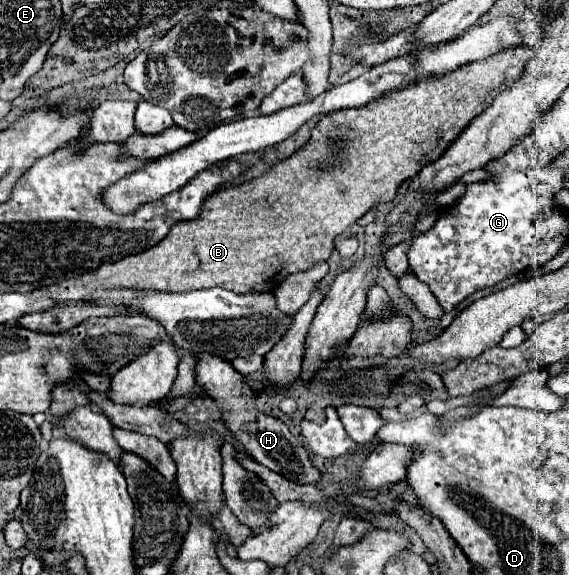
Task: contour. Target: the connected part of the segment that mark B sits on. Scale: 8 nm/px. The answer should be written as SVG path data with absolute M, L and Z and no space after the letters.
M519 45L519 47L507 47L507 49L501 49L499 53L495 55L489 55L485 59L479 59L479 61L473 61L473 63L467 63L465 67L459 67L457 71L449 71L441 77L427 77L427 79L421 79L421 83L413 83L409 87L403 87L403 89L397 89L397 91L391 91L387 95L381 95L379 99L367 103L365 107L351 107L351 109L341 109L341 111L333 111L333 113L327 113L319 123L317 127L313 129L313 135L309 139L309 143L305 147L301 147L295 155L291 155L289 159L285 161L279 161L273 169L269 169L263 177L257 177L249 183L243 183L239 187L227 187L227 189L217 189L215 193L211 193L205 201L203 201L203 207L201 207L201 213L193 219L193 221L179 221L175 227L171 227L169 235L157 243L157 247L151 247L151 249L145 249L137 255L129 255L117 263L103 263L99 269L95 271L89 271L89 273L83 273L83 275L77 275L77 277L71 277L71 279L65 279L61 283L55 283L55 285L49 285L49 287L43 287L43 289L35 289L31 293L33 299L41 299L41 297L47 297L51 301L55 301L55 305L49 309L49 311L41 311L41 313L29 313L29 315L23 315L21 319L17 319L17 325L19 327L25 327L25 329L31 329L31 331L41 331L41 333L63 333L63 331L69 331L73 327L77 327L79 323L83 323L85 319L89 317L105 317L105 315L129 315L133 311L127 311L125 307L121 305L101 305L99 303L99 297L97 297L97 291L103 289L103 291L111 291L111 289L135 289L135 291L165 291L165 293L185 293L185 291L193 291L193 289L211 289L211 287L221 287L221 289L229 289L229 291L235 291L235 293L263 293L263 291L275 291L277 285L291 273L297 273L297 271L305 271L309 269L313 263L317 261L327 261L331 257L331 251L333 251L333 239L337 235L341 235L349 225L353 225L359 217L363 217L371 207L379 205L379 203L387 203L387 201L393 201L399 185L403 181L409 181L413 179L425 165L437 161L445 149L459 137L459 133L471 123L471 119L475 119L479 113L485 111L487 107L487 101L489 101L489 91L491 89L497 89L499 85L505 85L507 81L517 81L521 75L525 72L525 65L528 61L534 58L535 52L532 48L525 45Z

